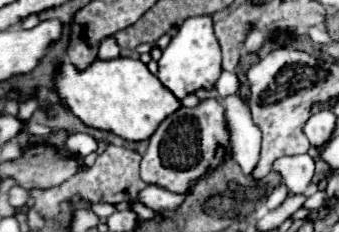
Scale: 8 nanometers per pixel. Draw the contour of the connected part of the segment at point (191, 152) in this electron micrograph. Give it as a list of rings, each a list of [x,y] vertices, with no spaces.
[[[209,97],[195,107],[179,107],[165,121],[161,121],[161,125],[151,135],[149,147],[143,155],[141,179],[145,183],[183,193],[227,157],[229,129],[225,125],[225,109],[217,99]]]

